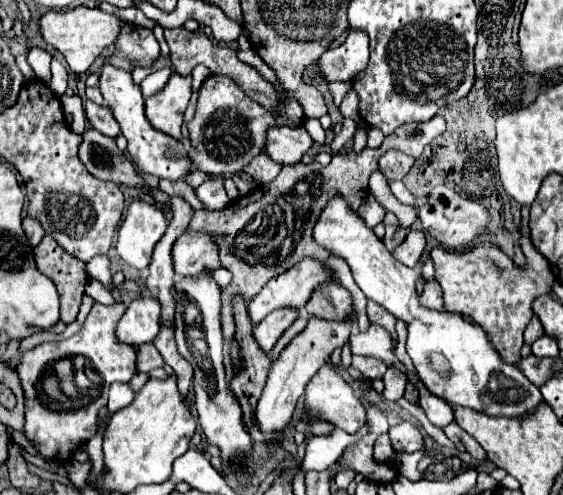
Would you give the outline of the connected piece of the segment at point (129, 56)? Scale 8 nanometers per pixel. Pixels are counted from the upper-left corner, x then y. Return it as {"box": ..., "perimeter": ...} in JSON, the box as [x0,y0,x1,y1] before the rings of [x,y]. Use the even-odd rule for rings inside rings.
{"box":[111,19,159,71],"perimeter":[[[127,19],[121,21],[121,33],[115,41],[115,51],[111,63],[133,71],[135,67],[151,67],[153,61],[159,57],[159,43],[151,29],[135,25]]]}

